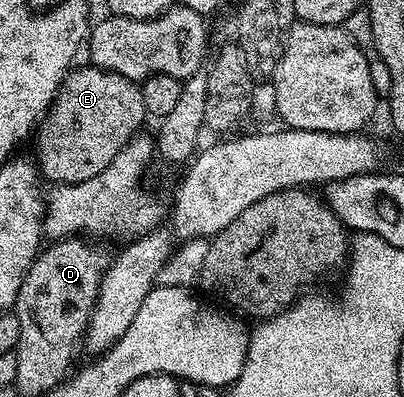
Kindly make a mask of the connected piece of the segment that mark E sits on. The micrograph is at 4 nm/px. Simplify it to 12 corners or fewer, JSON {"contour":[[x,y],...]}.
{"contour":[[95,65],[66,74],[40,119],[50,183],[99,176],[142,133],[141,86]]}

